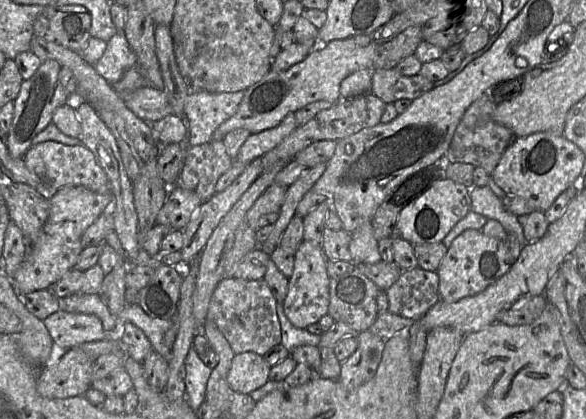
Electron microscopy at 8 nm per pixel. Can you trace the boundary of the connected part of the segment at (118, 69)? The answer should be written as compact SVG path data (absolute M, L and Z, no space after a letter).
M117 31L109 41L102 57L93 65L95 71L108 83L121 80L123 74L137 66L137 58L130 48L125 33Z

